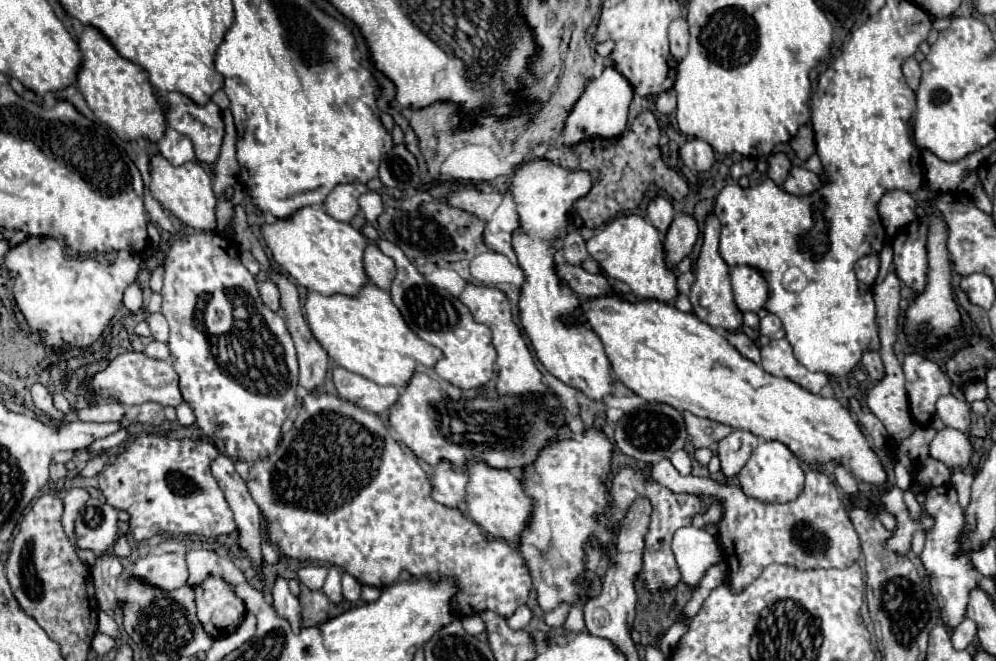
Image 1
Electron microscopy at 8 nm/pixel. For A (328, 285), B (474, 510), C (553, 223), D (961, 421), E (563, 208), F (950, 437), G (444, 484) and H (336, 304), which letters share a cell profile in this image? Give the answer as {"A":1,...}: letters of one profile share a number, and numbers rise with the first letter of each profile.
{"A":1,"B":2,"C":3,"D":4,"E":3,"F":5,"G":6,"H":7}

